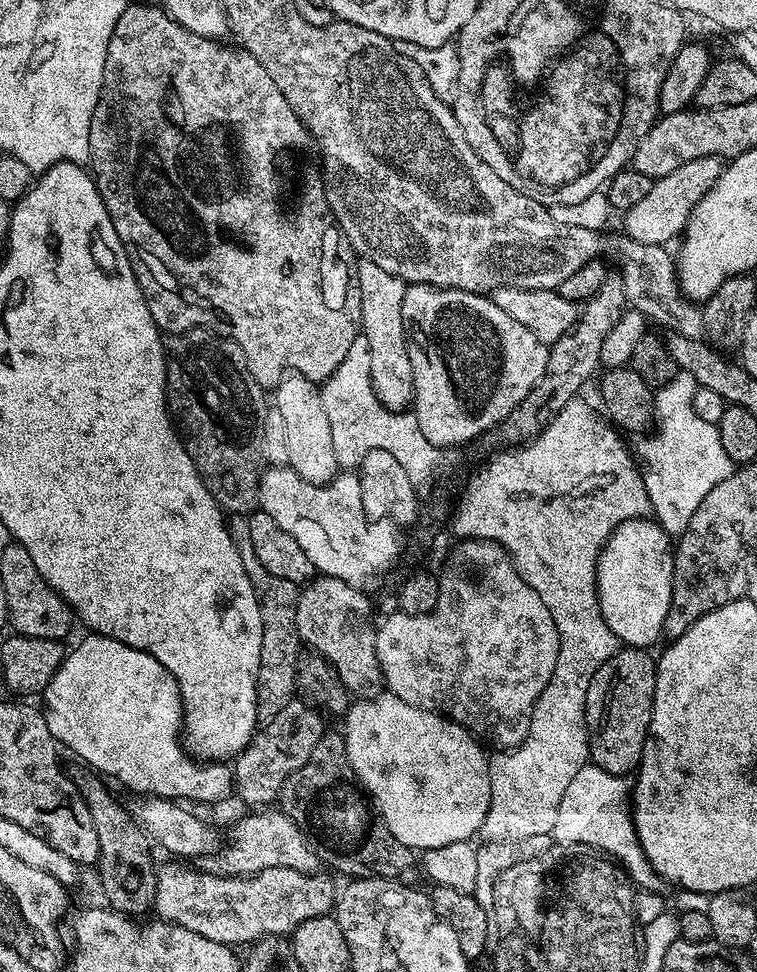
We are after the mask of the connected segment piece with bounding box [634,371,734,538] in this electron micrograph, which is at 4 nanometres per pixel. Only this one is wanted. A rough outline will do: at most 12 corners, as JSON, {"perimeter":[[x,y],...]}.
{"perimeter":[[689,372],[654,396],[634,448],[651,515],[680,537],[734,470]]}

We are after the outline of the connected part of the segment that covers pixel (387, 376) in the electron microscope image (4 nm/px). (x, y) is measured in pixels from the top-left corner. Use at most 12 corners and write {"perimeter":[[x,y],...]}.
{"perimeter":[[357,263],[360,327],[376,397],[392,412],[414,400],[406,285]]}

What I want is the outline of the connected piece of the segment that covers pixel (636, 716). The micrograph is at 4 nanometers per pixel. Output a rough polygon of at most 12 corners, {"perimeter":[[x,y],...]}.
{"perimeter":[[621,647],[590,678],[591,763],[640,767],[656,685],[651,651]]}

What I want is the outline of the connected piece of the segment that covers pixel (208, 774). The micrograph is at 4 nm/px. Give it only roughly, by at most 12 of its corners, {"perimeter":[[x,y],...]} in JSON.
{"perimeter":[[85,635],[44,687],[50,734],[145,797],[215,805],[231,767],[182,743],[149,652]]}

